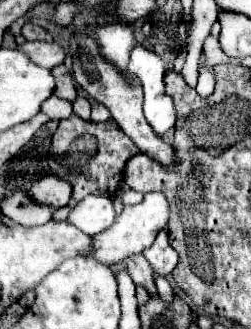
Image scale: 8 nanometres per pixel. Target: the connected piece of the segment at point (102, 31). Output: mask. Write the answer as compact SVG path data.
M95 25L95 31L91 33L95 41L101 47L101 53L107 61L111 61L121 73L129 75L127 61L129 51L135 47L135 35L133 27L129 25Z

